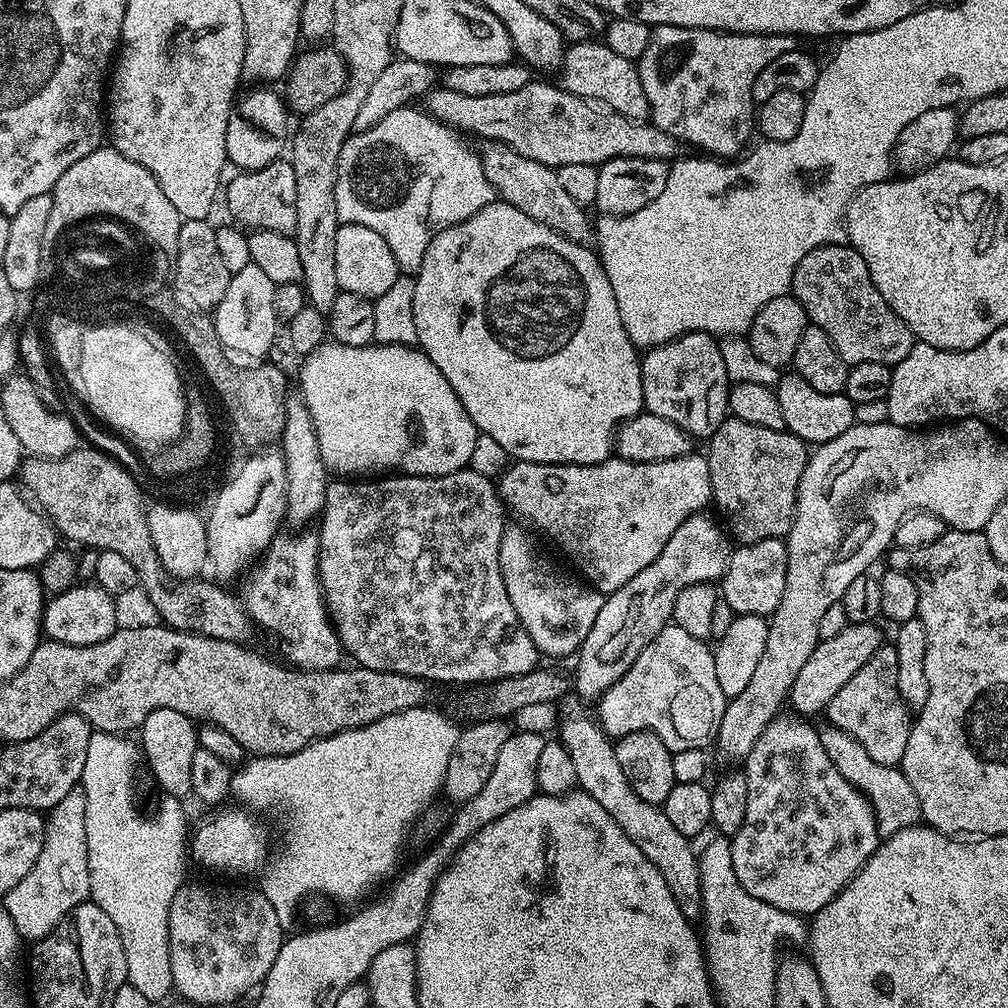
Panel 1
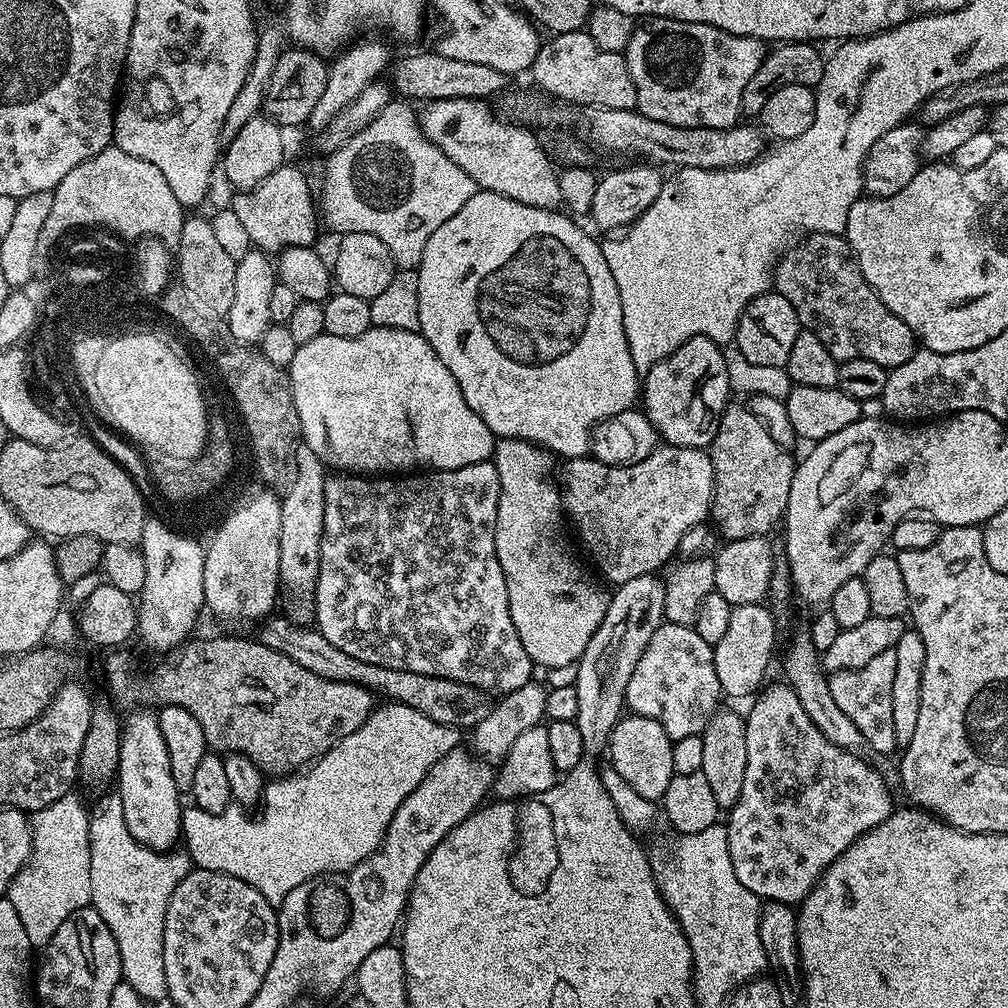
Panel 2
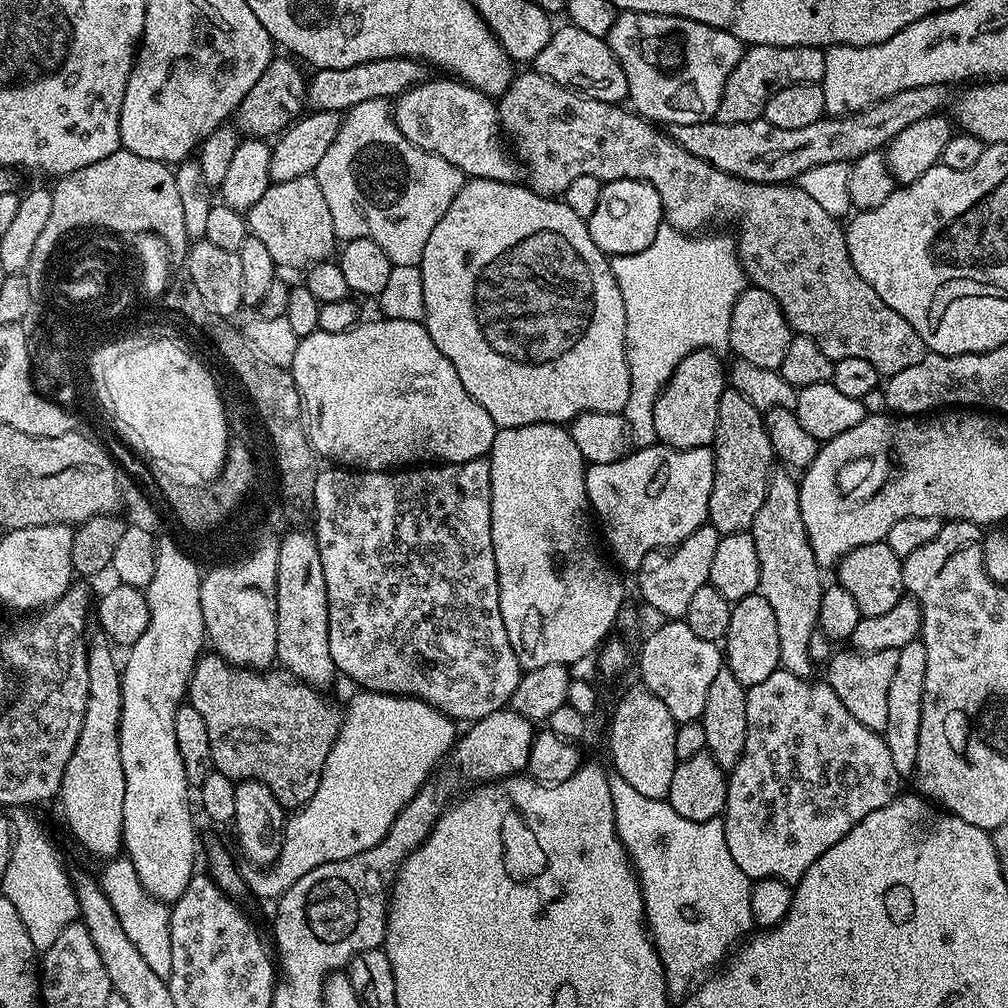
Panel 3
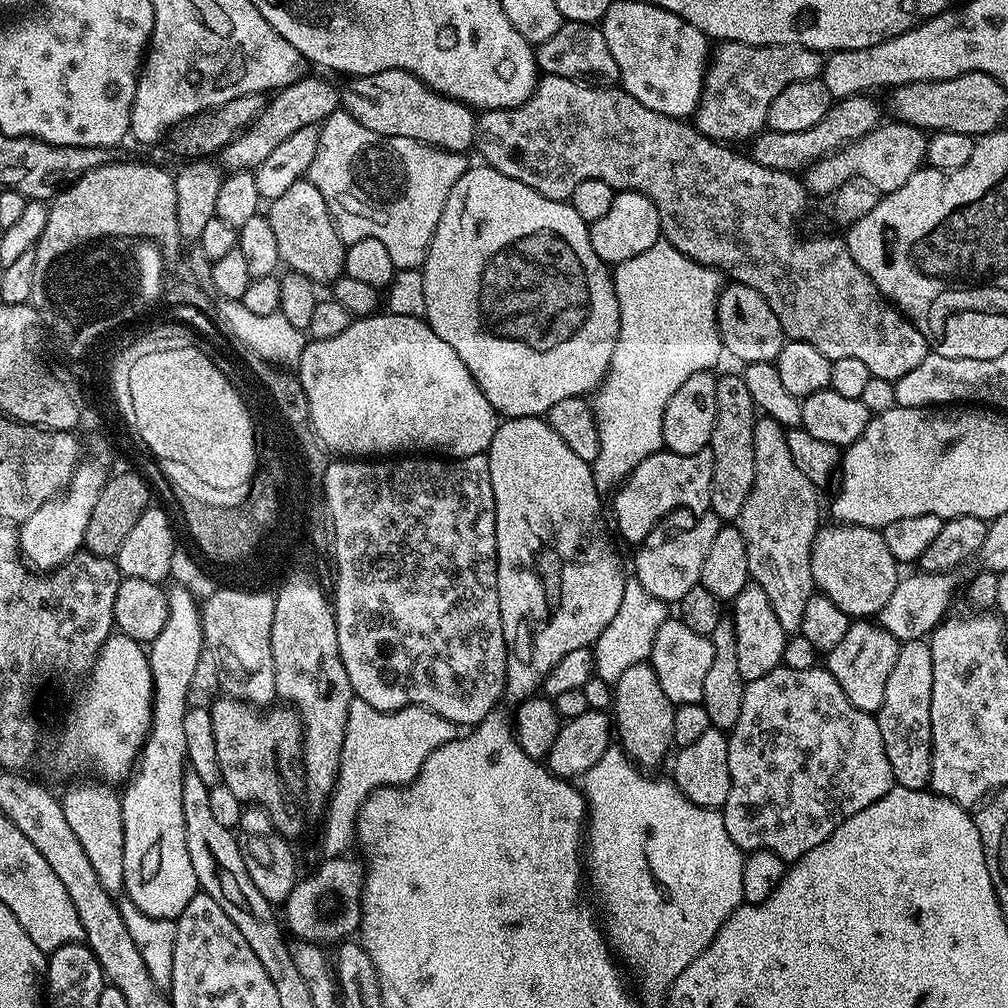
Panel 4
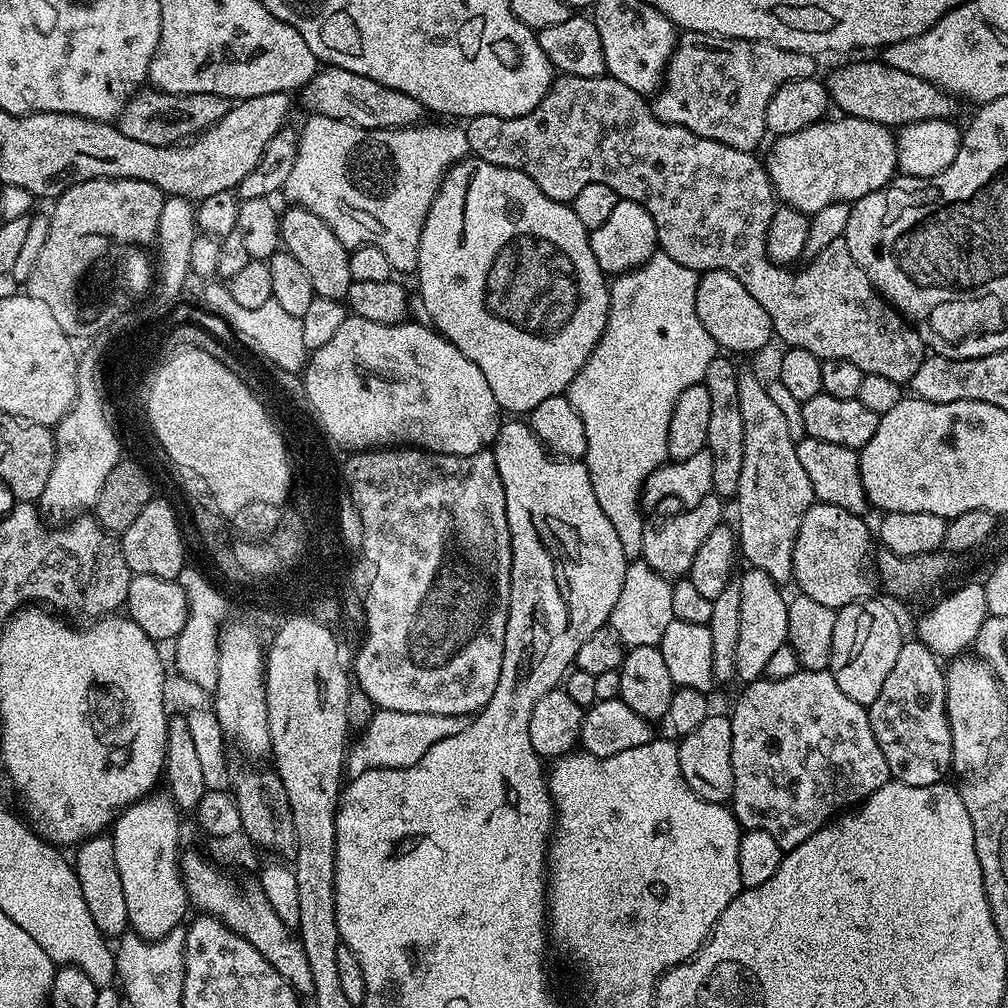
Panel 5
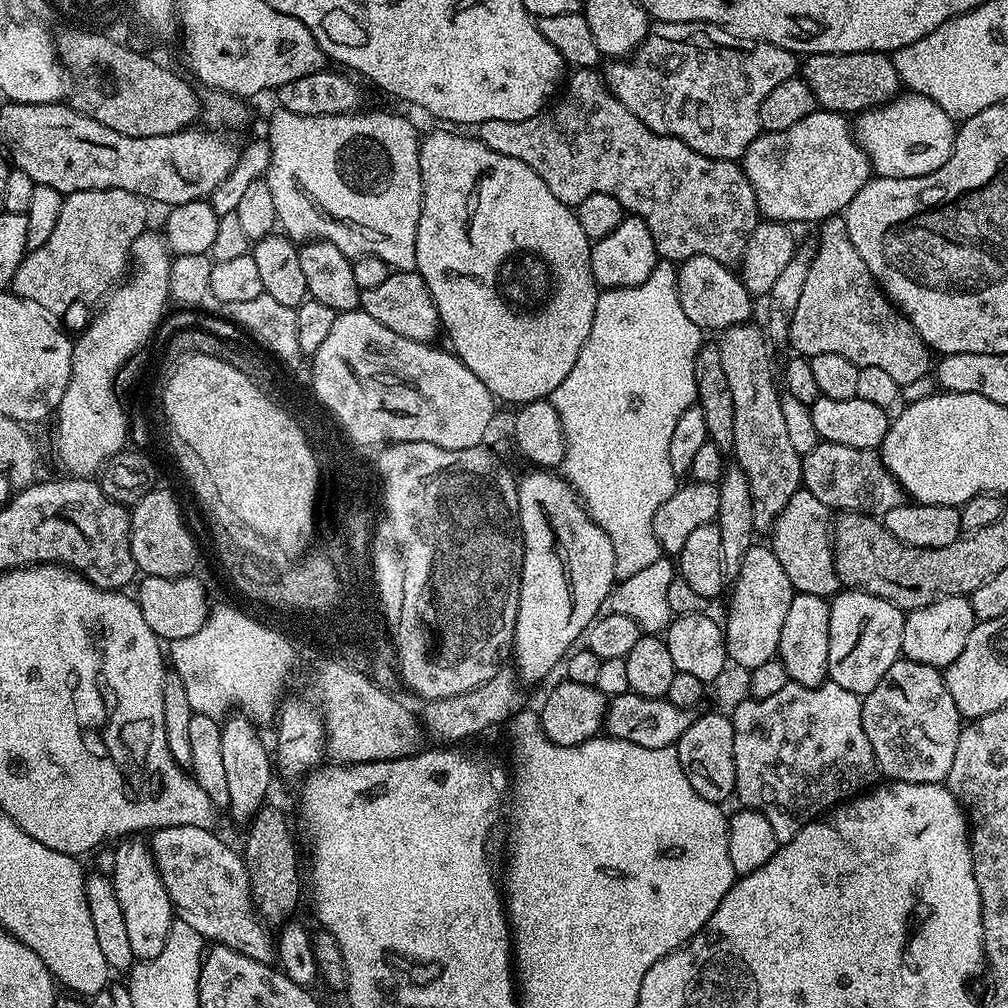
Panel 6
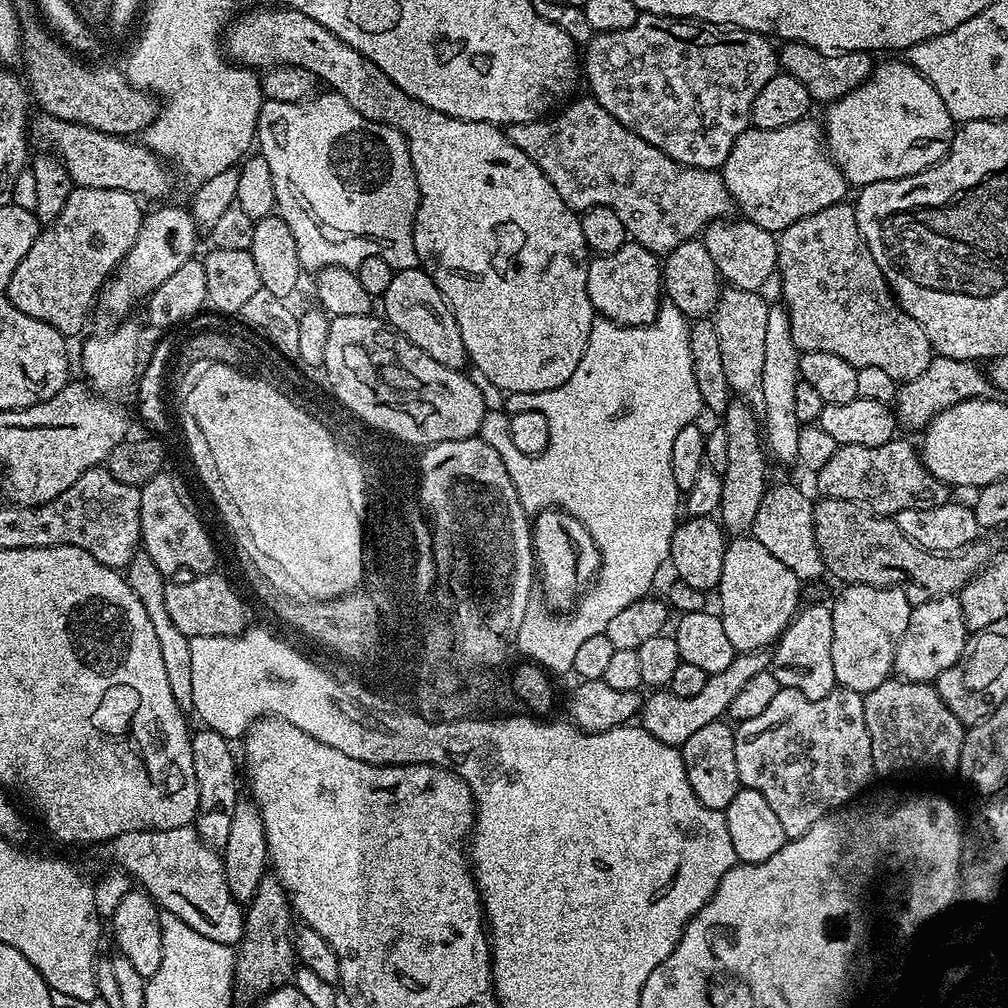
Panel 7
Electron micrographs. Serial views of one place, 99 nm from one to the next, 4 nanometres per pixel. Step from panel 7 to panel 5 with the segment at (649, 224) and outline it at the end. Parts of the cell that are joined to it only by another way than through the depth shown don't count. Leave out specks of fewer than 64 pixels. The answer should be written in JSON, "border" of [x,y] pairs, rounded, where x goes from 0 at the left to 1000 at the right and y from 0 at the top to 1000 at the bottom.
{"border":[[[600,73],[589,77],[553,74],[549,78],[544,92],[538,97],[538,101],[534,101],[534,105],[530,109],[526,109],[526,113],[511,115],[505,119],[493,115],[470,115],[463,120],[460,132],[464,138],[464,150],[471,158],[481,159],[490,165],[498,165],[499,167],[518,168],[522,174],[530,177],[530,181],[534,181],[534,188],[538,188],[538,192],[542,192],[559,202],[566,200],[573,192],[573,188],[577,188],[577,185],[581,185],[585,181],[597,181],[601,185],[605,185],[605,188],[612,190],[616,198],[628,198],[638,202],[639,207],[645,212],[645,216],[649,216],[654,249],[659,250],[665,256],[669,256],[669,260],[688,268],[691,272],[702,270],[702,262],[706,262],[706,238],[750,238],[750,234],[746,234],[746,222],[730,222],[730,230],[722,230],[722,234],[714,234],[714,226],[702,226],[702,198],[730,198],[730,194],[738,194],[738,198],[746,198],[746,163],[751,159],[751,156],[745,151],[728,149],[716,141],[696,137],[677,125],[657,121],[648,113],[646,102],[636,92],[625,89],[625,85],[613,81],[605,74]]]}

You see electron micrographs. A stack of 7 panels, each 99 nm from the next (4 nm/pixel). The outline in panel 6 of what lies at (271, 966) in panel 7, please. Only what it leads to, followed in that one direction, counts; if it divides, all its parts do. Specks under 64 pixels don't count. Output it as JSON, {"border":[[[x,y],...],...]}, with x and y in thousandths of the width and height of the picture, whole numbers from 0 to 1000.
{"border":[[[259,800],[245,818],[246,830],[242,833],[240,848],[255,906],[263,918],[278,919],[289,910],[286,908],[298,893],[298,853],[294,850],[294,833],[281,804],[266,801]]]}

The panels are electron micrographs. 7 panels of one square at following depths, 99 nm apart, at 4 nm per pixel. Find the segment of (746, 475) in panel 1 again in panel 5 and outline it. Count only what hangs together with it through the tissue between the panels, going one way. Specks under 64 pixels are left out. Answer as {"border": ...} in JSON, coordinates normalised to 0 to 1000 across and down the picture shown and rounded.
{"border":[[[711,351],[700,363],[697,380],[704,391],[704,423],[700,426],[700,438],[704,454],[708,457],[706,487],[715,494],[729,493],[732,474],[736,471],[736,411],[732,404],[732,379],[730,365],[718,351]]]}

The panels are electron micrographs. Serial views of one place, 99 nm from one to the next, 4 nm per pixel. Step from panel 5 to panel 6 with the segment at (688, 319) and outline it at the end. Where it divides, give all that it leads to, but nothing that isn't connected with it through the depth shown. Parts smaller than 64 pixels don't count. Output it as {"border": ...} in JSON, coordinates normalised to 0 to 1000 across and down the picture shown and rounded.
{"border":[[[663,260],[652,261],[645,276],[641,276],[641,280],[624,286],[600,286],[592,293],[589,304],[589,323],[585,323],[585,335],[581,335],[573,351],[573,359],[569,359],[565,371],[558,375],[558,383],[548,388],[546,396],[550,407],[554,407],[554,415],[558,415],[562,438],[558,471],[571,485],[571,490],[575,493],[579,505],[583,507],[583,513],[599,527],[601,534],[605,534],[605,542],[609,542],[612,572],[618,573],[632,569],[633,566],[640,564],[657,552],[653,534],[649,534],[647,515],[649,510],[653,510],[653,502],[657,502],[661,494],[668,492],[673,483],[671,467],[669,462],[665,462],[665,435],[669,432],[669,422],[672,421],[673,415],[677,415],[677,411],[681,411],[681,407],[690,401],[690,352],[696,340],[694,333],[696,333],[696,326],[688,323],[685,315],[681,315],[681,312],[677,309],[677,300],[673,300],[671,266]]]}

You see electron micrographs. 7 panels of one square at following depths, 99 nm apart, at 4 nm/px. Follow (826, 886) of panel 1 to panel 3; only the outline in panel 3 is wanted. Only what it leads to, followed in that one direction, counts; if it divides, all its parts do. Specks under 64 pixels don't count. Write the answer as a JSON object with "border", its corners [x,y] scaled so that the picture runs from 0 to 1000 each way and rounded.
{"border":[[[771,665],[768,669],[764,669],[764,673],[760,673],[760,677],[752,677],[752,681],[741,684],[740,740],[721,771],[722,787],[716,813],[720,827],[720,839],[724,839],[724,851],[728,851],[728,855],[732,855],[732,863],[736,863],[736,867],[740,867],[742,872],[747,875],[768,871],[769,873],[778,873],[788,879],[800,867],[800,863],[804,863],[804,859],[808,859],[808,855],[812,855],[812,851],[815,851],[815,847],[819,847],[819,843],[823,843],[823,839],[827,839],[827,835],[839,831],[839,827],[843,827],[843,823],[847,823],[847,819],[851,819],[851,815],[855,815],[855,812],[859,812],[859,808],[879,800],[884,794],[889,793],[894,785],[895,772],[891,768],[891,764],[887,764],[887,755],[883,753],[881,735],[874,727],[855,720],[855,716],[851,716],[851,712],[847,712],[847,708],[843,708],[843,704],[839,704],[839,700],[835,700],[835,692],[831,692],[831,688],[827,688],[827,685],[820,677],[805,679],[806,677],[805,674]]]}

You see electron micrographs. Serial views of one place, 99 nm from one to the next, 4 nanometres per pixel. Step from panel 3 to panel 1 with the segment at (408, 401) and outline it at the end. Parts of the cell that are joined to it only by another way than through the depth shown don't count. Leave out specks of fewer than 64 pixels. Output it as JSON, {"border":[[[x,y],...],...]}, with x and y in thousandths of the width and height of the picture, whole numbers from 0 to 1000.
{"border":[[[323,339],[307,353],[301,354],[298,365],[297,392],[304,399],[308,407],[308,415],[312,415],[312,423],[315,431],[315,442],[319,446],[321,462],[326,469],[337,474],[373,474],[378,470],[400,470],[402,472],[441,472],[450,470],[465,463],[469,459],[468,451],[472,448],[472,436],[474,430],[466,411],[458,403],[454,391],[450,391],[450,383],[438,375],[438,367],[427,359],[424,351],[417,348],[416,344],[403,341],[375,341],[368,340],[363,343],[343,343],[332,339]]]}

